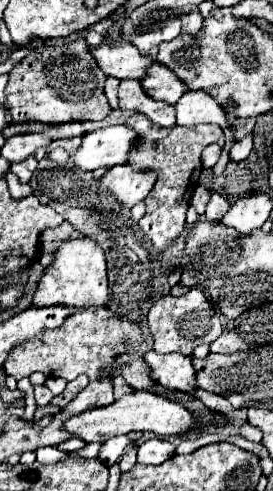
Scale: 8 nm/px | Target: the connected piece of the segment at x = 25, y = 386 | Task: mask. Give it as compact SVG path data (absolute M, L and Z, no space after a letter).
M23 378L17 382L17 390L25 394L25 404L29 410L35 408L35 400L33 400L33 384L29 382L29 378Z

